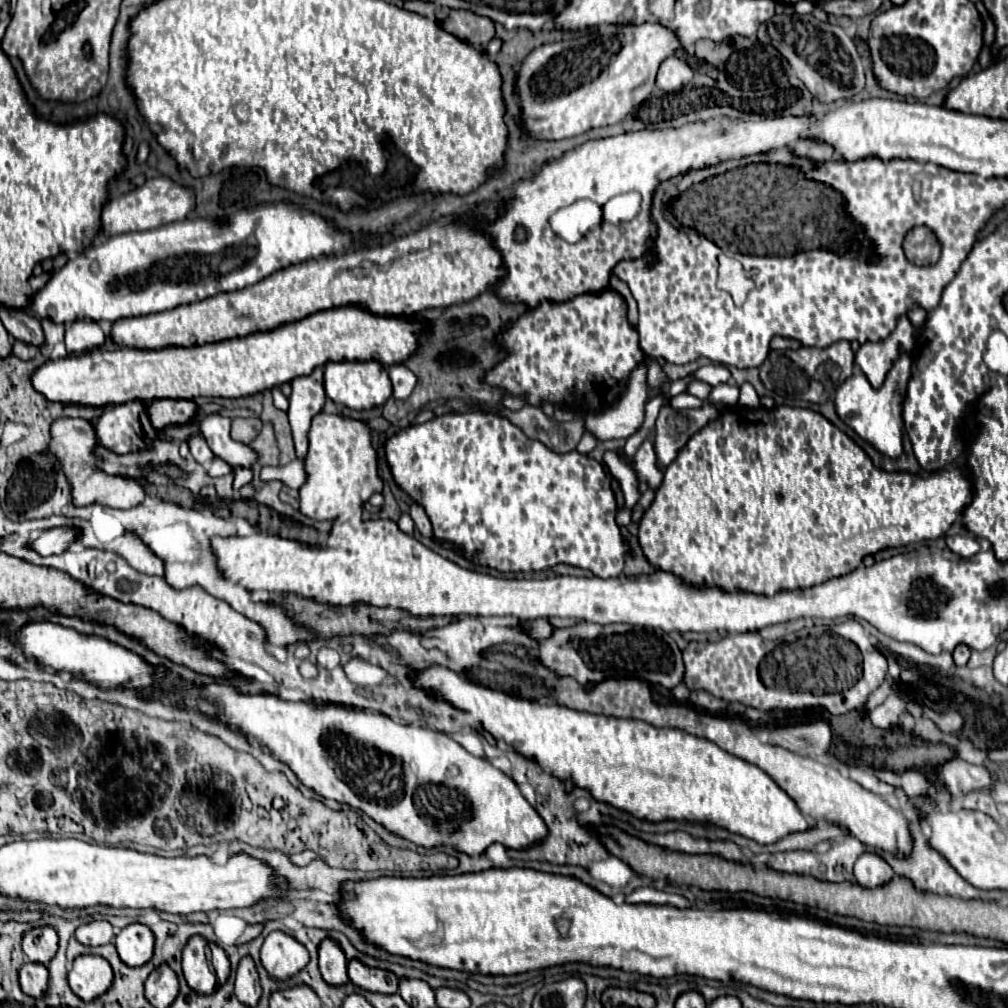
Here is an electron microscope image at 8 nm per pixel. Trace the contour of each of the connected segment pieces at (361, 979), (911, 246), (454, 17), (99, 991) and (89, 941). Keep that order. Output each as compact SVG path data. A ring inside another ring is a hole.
M351 960L347 966L349 980L359 986L361 990L379 992L379 994L395 994L397 992L397 978L391 972L379 968L367 968L359 960Z
M925 226L913 228L903 242L905 255L913 264L932 266L937 263L941 246L933 232Z
M451 10L449 24L441 24L443 30L455 34L461 42L471 46L485 46L495 36L495 26L489 18L475 16L469 10Z
M79 956L69 972L71 990L85 1002L103 996L113 982L111 964L101 956Z
M93 920L77 928L75 938L85 946L103 946L113 940L113 926L105 920Z

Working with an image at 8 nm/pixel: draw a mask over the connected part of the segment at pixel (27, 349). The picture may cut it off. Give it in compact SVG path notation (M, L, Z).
M13 342L13 354L21 360L31 360L31 358L35 358L37 348L29 346L29 344L23 344L23 342Z

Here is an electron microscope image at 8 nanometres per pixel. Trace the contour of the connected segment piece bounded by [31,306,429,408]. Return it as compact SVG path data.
M343 306L315 312L271 332L257 332L205 346L167 350L121 348L113 352L91 350L61 360L47 360L31 374L31 386L35 392L43 394L47 402L91 408L161 398L243 398L287 384L297 376L307 376L315 366L327 362L377 360L383 366L399 364L417 348L417 336L427 326L429 324L417 324L407 318L375 316L359 306Z

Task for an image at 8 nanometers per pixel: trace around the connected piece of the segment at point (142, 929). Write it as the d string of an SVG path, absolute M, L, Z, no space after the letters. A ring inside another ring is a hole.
M129 924L115 936L115 948L127 966L143 966L153 958L153 932L143 924Z

